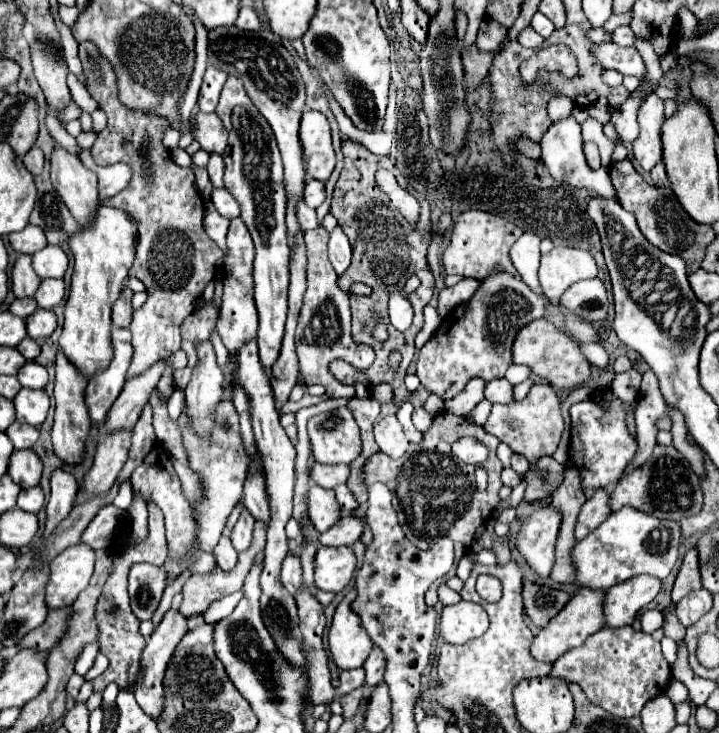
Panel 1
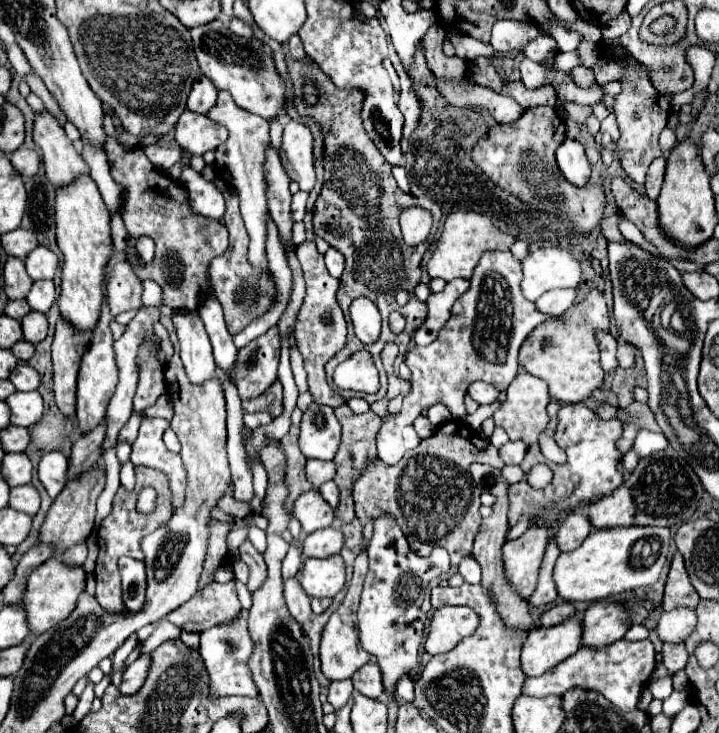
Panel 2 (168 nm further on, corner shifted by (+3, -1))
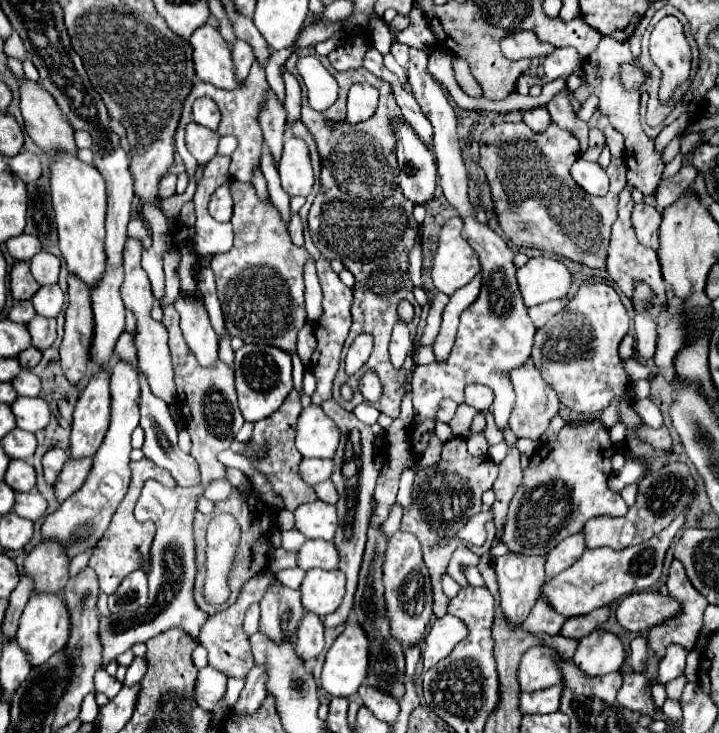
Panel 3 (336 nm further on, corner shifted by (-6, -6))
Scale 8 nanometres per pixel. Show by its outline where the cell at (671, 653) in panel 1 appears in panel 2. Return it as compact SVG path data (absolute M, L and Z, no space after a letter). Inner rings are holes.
M665 675L665 677L655 679L653 683L649 683L649 691L651 691L653 699L667 699L667 697L673 693L671 677L669 677L669 675Z

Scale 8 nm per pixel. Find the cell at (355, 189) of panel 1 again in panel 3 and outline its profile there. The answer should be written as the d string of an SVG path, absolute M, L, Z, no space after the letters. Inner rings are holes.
M308 46L308 48L300 48L296 50L290 58L285 62L285 66L288 71L293 74L302 88L302 96L304 102L302 102L301 118L302 124L308 128L308 132L314 136L316 140L316 148L318 148L318 154L320 154L320 162L322 162L322 170L320 170L320 190L312 202L312 208L308 212L308 232L310 232L310 238L314 242L314 246L320 250L320 254L328 260L336 260L340 256L342 264L354 274L356 278L356 286L354 286L354 302L352 302L352 330L350 330L350 336L344 344L344 354L342 354L342 360L340 360L340 370L334 378L334 388L332 388L332 398L348 412L352 412L358 404L366 402L360 388L358 388L358 382L360 378L368 372L368 370L374 370L382 382L382 400L376 404L376 408L384 414L388 414L390 418L398 418L400 414L400 402L402 402L402 396L404 396L404 388L402 388L402 378L400 374L394 370L390 358L388 358L388 342L390 342L390 334L392 334L392 326L400 320L398 318L398 302L408 298L408 302L416 308L416 316L414 320L410 322L410 334L416 334L416 326L418 326L418 320L420 320L420 304L414 300L414 294L412 294L412 282L408 278L408 252L410 248L414 246L416 242L416 234L418 234L418 226L416 222L408 220L408 214L412 214L414 210L414 204L408 202L408 198L404 198L404 194L400 192L400 184L398 184L398 162L396 162L396 136L394 136L394 130L392 130L392 120L400 120L402 118L402 112L394 100L394 94L392 94L392 86L390 82L370 74L368 70L364 68L354 68L354 70L348 70L348 72L336 72L332 68L332 64L328 62L326 56L320 56L314 46ZM304 54L312 54L316 56L324 66L326 70L336 78L338 82L338 100L324 112L316 112L310 108L308 104L307 91L298 76L296 62L299 56ZM356 82L370 82L374 84L378 90L380 90L380 104L378 104L378 110L372 118L368 118L366 122L358 122L358 124L348 124L346 122L346 92L352 84ZM328 122L338 122L338 128L336 130L330 130L328 128ZM358 334L372 334L374 336L374 350L370 354L370 360L364 364L364 368L360 368L354 376L346 376L344 374L344 356L346 356L346 350L348 346L352 344L352 340L358 336ZM348 382L354 390L354 400L352 402L346 402L340 398L340 386Z

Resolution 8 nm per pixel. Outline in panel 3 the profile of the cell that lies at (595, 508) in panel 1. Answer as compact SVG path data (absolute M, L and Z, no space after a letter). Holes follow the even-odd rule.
M580 534L570 536L568 540L564 540L564 544L558 544L558 548L548 552L546 556L546 576L554 578L556 574L572 566L582 556L584 550L586 548L584 548L584 540L580 540Z

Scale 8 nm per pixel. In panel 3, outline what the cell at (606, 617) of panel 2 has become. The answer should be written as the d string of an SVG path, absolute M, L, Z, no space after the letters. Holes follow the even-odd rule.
M596 630L592 632L592 636L586 636L584 640L580 640L572 662L588 678L598 678L620 670L624 656L626 652L624 652L622 640L616 634Z

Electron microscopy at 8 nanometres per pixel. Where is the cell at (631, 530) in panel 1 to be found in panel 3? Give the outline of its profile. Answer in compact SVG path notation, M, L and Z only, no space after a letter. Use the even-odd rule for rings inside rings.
M666 528L648 542L636 544L632 548L624 548L620 552L612 552L612 548L586 550L580 556L580 560L576 560L570 568L566 568L564 572L560 572L556 578L548 580L542 586L540 598L544 598L548 606L554 612L562 614L564 618L574 618L574 616L590 614L592 610L602 608L606 604L612 604L614 600L620 600L630 592L648 590L654 582L658 582L662 574L662 560L674 534L676 532Z

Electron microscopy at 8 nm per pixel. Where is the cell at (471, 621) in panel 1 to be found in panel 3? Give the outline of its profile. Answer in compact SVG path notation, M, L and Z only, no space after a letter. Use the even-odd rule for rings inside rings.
M450 614L434 620L434 624L430 626L428 638L424 638L424 644L422 644L422 664L424 664L424 668L428 670L434 664L438 664L444 656L448 656L448 652L452 652L452 648L460 640L464 640L466 634L468 634L468 630L464 628L464 622L456 620Z

